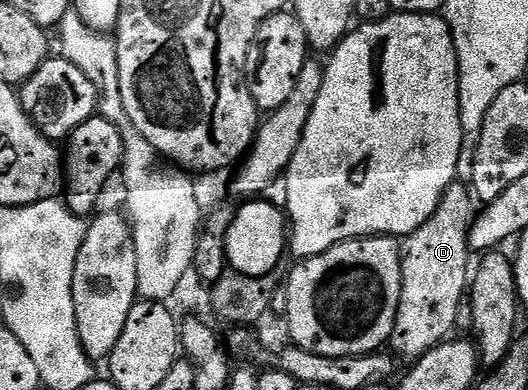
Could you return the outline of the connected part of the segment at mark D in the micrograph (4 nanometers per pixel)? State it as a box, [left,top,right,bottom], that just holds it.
[390,182,474,361]

